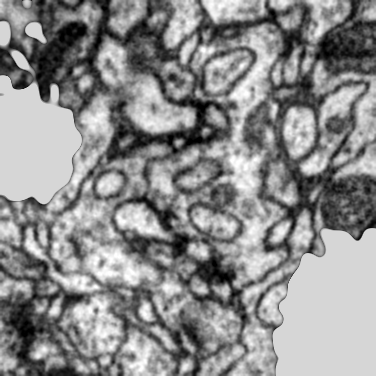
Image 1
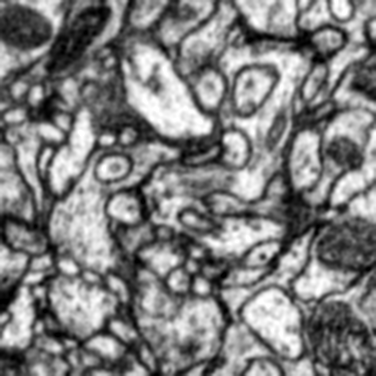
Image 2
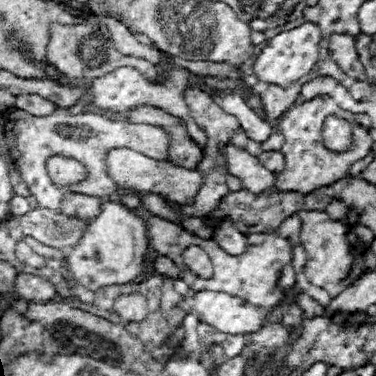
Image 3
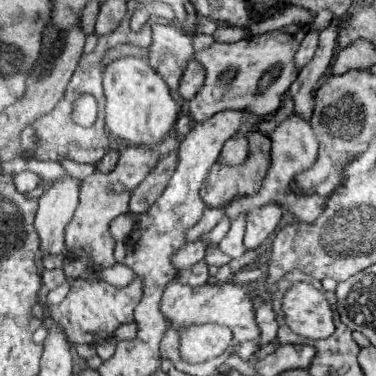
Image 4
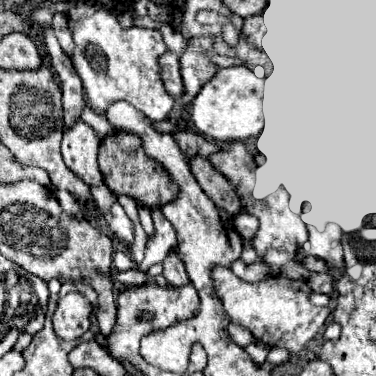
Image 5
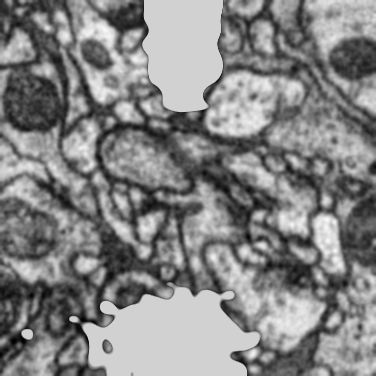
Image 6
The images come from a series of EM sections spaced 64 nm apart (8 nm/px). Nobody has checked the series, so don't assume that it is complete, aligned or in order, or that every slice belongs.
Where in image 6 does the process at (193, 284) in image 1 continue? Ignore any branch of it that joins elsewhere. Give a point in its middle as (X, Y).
(168, 250)

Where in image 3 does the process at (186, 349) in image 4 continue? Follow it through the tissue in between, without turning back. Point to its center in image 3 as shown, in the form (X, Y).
(338, 136)

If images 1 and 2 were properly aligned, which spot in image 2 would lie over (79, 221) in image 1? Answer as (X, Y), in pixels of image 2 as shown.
(78, 199)

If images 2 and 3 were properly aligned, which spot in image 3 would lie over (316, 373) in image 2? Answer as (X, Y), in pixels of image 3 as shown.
(320, 2)

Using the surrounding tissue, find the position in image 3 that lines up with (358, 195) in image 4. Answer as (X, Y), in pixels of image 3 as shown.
(157, 25)

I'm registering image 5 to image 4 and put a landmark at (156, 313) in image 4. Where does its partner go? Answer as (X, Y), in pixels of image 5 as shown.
(209, 316)

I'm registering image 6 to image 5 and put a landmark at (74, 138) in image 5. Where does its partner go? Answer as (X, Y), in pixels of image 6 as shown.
(74, 132)

